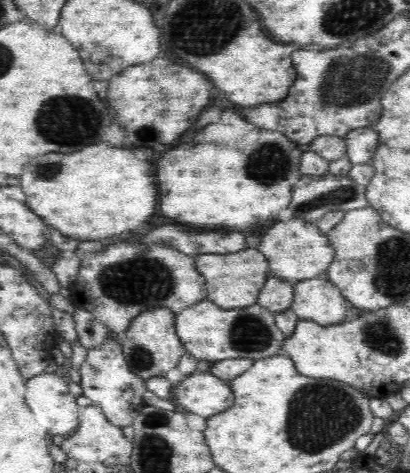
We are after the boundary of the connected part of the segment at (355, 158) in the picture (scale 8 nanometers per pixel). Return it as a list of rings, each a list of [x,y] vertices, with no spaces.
[[[372,126],[358,127],[349,130],[344,136],[345,154],[352,164],[370,163],[378,144],[378,133]]]

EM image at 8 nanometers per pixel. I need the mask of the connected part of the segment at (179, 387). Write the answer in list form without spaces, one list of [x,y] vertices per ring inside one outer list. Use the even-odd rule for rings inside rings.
[[[209,372],[186,375],[182,382],[172,386],[172,398],[183,412],[206,419],[234,404],[228,383]]]

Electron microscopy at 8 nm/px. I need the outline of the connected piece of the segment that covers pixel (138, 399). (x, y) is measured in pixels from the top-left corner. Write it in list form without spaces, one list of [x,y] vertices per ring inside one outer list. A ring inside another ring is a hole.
[[[108,333],[99,345],[85,347],[85,351],[84,360],[80,363],[81,380],[79,382],[83,395],[101,408],[110,424],[121,430],[124,426],[130,426],[136,413],[145,405],[142,397],[146,391],[145,380],[129,368],[121,351],[117,335]]]

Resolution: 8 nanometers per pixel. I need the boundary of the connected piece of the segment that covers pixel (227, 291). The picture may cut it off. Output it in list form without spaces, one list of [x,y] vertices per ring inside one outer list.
[[[247,246],[224,254],[200,253],[192,257],[196,270],[204,277],[206,297],[225,308],[256,303],[263,280],[270,273],[267,258],[258,249]]]

